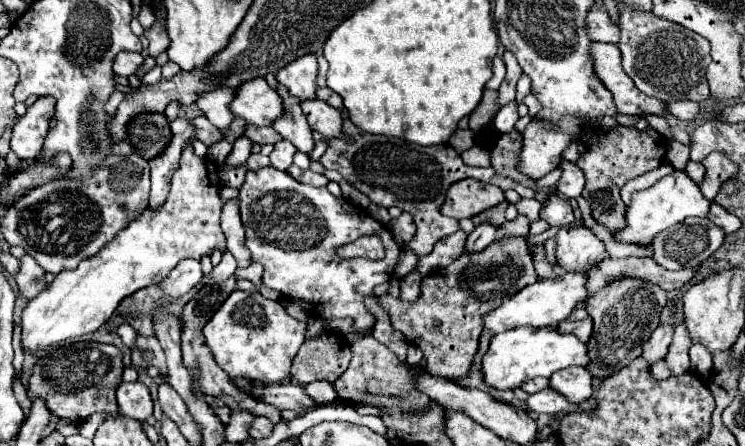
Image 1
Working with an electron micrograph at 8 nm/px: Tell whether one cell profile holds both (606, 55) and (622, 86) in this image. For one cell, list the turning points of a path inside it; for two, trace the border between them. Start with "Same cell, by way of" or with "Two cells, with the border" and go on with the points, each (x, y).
Same cell, by way of (616, 88)

